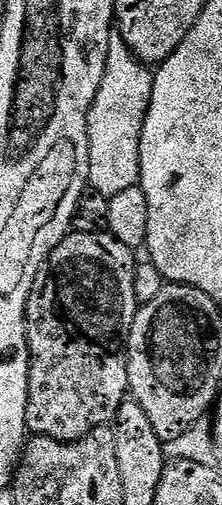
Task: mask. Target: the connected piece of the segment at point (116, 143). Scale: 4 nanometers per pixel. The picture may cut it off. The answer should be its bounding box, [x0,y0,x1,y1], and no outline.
[87,34,154,199]

